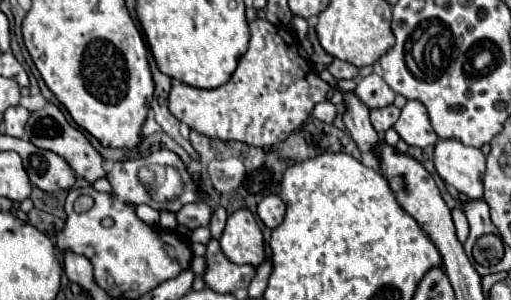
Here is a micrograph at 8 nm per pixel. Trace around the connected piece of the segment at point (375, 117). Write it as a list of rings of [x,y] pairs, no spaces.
[[[385,106],[385,108],[375,108],[371,110],[371,124],[377,130],[379,136],[383,136],[399,118],[399,108],[397,106]]]

